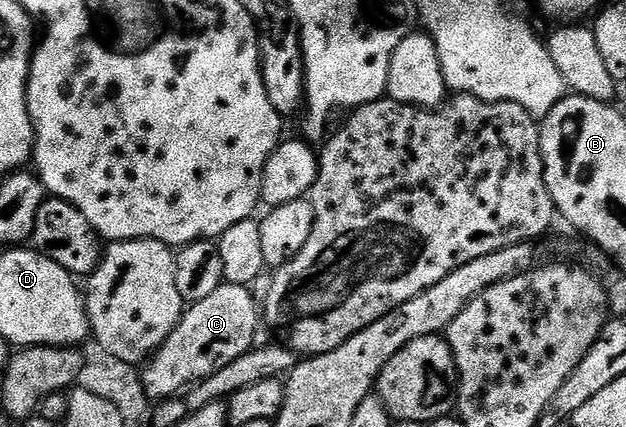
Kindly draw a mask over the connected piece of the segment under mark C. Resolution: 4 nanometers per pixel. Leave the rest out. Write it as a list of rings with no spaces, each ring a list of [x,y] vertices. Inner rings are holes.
[[[223,283],[216,291],[212,291],[212,295],[208,295],[208,299],[193,302],[183,312],[172,335],[168,335],[165,343],[141,366],[140,376],[147,398],[177,398],[182,393],[181,389],[189,390],[206,377],[212,376],[218,369],[227,367],[233,360],[255,348],[254,336],[258,333],[258,321],[260,325],[260,301],[250,292],[245,285]]]

